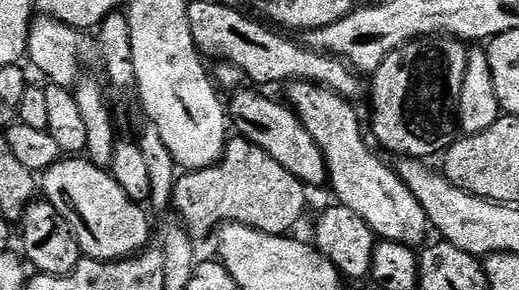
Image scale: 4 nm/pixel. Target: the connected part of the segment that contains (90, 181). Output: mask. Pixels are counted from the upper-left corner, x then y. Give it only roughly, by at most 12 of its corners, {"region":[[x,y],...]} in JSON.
{"region":[[74,155],[40,193],[87,257],[121,261],[151,244],[150,221],[107,170]]}

